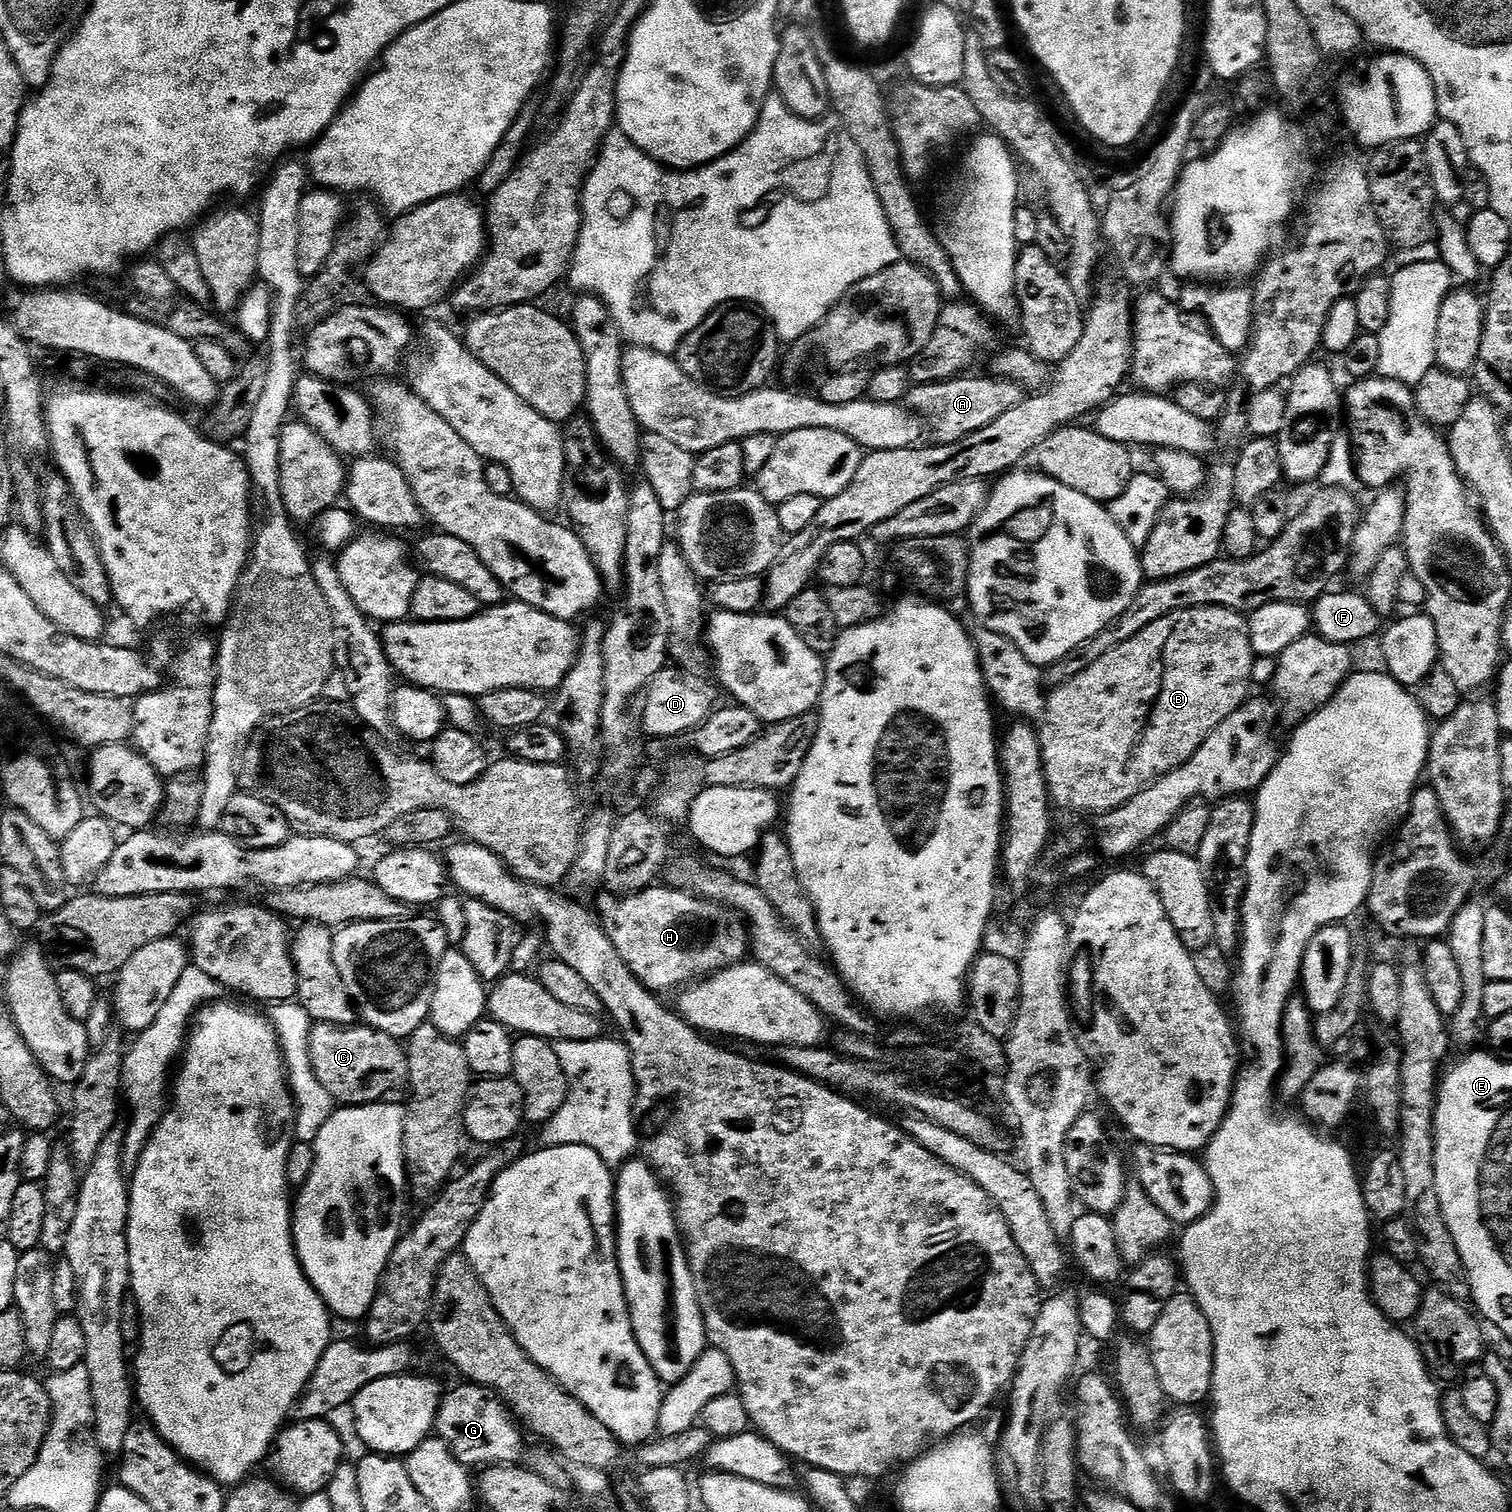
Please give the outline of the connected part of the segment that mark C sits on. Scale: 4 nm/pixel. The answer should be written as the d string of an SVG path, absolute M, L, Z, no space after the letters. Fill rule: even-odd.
M317 1023L312 1029L310 1052L314 1072L318 1080L330 1090L333 1100L340 1106L374 1104L385 1099L387 1092L400 1088L408 1079L408 1053L397 1037L377 1028L367 1026L340 1027L334 1024Z

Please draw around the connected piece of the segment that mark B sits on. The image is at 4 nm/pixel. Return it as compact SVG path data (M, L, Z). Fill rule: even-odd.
M1191 608L1170 614L1166 618L1158 618L1146 630L1134 634L1126 642L1122 642L1114 650L1102 654L1098 662L1086 666L1082 674L1075 676L1073 680L1065 680L1064 683L1055 685L1047 693L1048 703L1047 716L1052 726L1052 742L1048 746L1047 752L1044 753L1044 773L1048 776L1048 791L1055 803L1064 808L1073 808L1076 812L1096 812L1103 814L1113 812L1116 808L1121 808L1127 804L1130 798L1134 798L1141 788L1149 785L1154 780L1173 772L1178 766L1182 766L1186 761L1191 760L1193 754L1210 738L1210 734L1234 710L1238 710L1244 705L1244 701L1249 699L1253 691L1254 683L1252 680L1252 667L1255 664L1257 655L1252 650L1250 640L1250 626L1248 625L1248 616L1242 612L1235 612L1229 608Z

